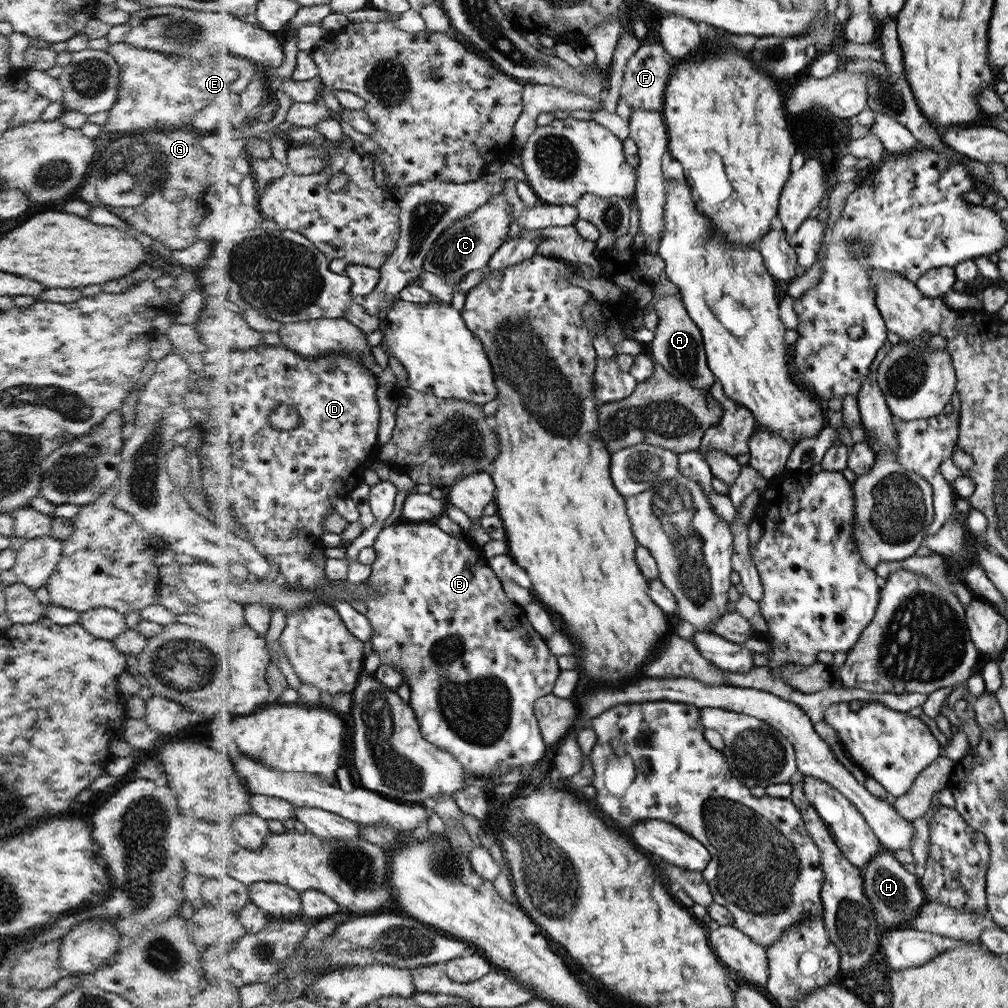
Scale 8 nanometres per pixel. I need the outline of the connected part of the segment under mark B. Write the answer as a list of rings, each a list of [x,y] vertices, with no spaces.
[[[398,522],[386,527],[378,536],[375,544],[378,560],[373,567],[373,576],[369,582],[378,586],[382,593],[370,595],[366,602],[370,611],[368,616],[374,624],[375,633],[372,642],[374,650],[380,654],[381,664],[394,663],[404,671],[406,681],[412,687],[411,704],[421,720],[421,729],[425,737],[434,744],[454,753],[465,764],[468,774],[502,776],[510,770],[524,769],[532,766],[544,756],[546,744],[541,734],[540,722],[536,718],[535,706],[538,699],[552,692],[556,678],[560,674],[557,656],[552,655],[546,640],[528,621],[522,606],[506,597],[497,574],[488,566],[482,546],[460,539],[447,530],[440,528],[436,522]]]

